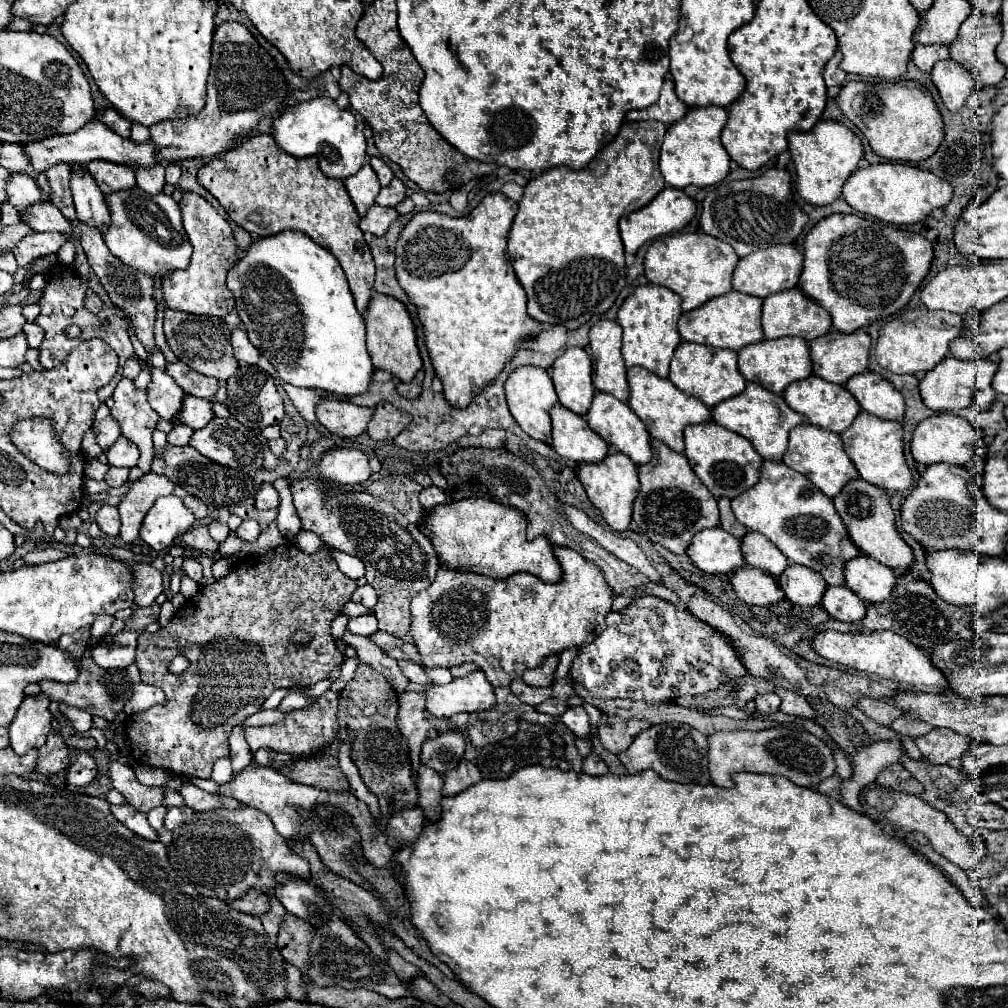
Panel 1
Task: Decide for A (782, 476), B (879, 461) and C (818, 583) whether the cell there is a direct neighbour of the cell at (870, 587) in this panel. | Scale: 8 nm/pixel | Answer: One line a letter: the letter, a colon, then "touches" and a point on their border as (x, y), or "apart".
A: touches (845, 564)
B: apart
C: apart

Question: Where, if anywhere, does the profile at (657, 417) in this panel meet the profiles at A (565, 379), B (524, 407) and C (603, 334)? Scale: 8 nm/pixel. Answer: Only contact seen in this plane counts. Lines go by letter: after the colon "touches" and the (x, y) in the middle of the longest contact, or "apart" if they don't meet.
A: apart
B: apart
C: touches (627, 385)

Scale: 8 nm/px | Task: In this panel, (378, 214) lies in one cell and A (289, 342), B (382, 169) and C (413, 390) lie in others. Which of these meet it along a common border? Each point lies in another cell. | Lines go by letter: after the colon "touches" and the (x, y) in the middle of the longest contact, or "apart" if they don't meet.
A: apart
B: apart
C: apart

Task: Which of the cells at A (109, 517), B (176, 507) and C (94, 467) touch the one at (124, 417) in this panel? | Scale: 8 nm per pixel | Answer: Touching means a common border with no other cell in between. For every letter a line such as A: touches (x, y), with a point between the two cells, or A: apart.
A: apart
B: apart
C: apart

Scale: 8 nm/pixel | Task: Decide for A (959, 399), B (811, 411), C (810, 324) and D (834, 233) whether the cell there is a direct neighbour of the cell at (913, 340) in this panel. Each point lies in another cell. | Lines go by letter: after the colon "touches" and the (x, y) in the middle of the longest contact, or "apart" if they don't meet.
A: touches (935, 366)
B: apart
C: apart
D: touches (894, 315)

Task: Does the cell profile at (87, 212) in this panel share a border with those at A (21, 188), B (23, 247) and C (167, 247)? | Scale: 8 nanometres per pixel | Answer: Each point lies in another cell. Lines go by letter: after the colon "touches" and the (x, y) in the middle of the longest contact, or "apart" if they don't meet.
A: apart
B: apart
C: touches (109, 213)

